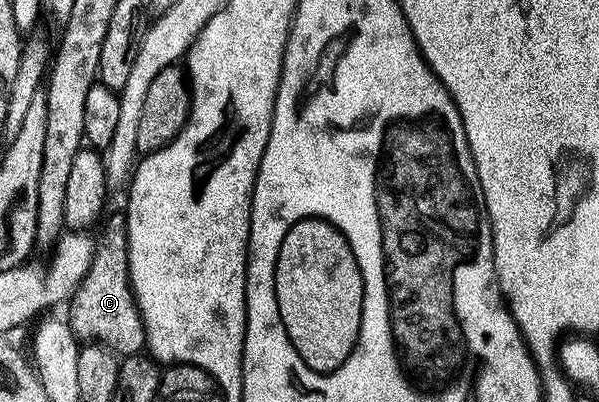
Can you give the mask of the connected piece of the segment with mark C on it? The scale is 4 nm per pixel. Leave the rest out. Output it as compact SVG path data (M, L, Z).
M118 212L106 222L102 235L97 235L94 258L86 274L78 283L77 289L69 299L70 316L68 323L78 340L97 340L105 342L114 349L115 354L125 356L137 354L146 345L146 329L142 314L138 311L138 301L134 299L134 290L130 286L130 273L128 272L128 232L126 231L125 213Z

